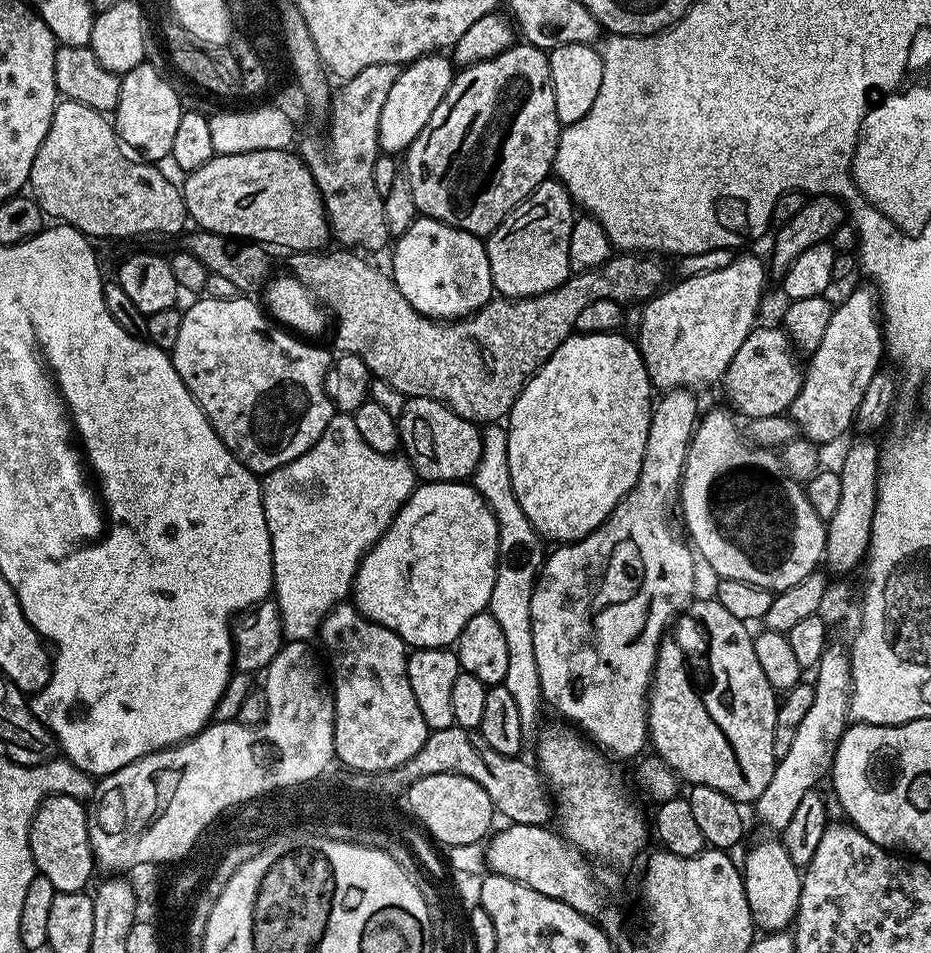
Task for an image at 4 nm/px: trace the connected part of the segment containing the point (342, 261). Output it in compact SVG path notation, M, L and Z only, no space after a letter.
M317 250L314 252L292 252L289 255L287 271L291 275L296 276L298 282L305 285L308 291L316 298L317 301L330 313L331 319L336 319L336 348L337 353L345 352L346 354L358 354L358 358L362 358L362 362L366 362L366 366L371 370L373 377L377 381L385 380L390 387L396 392L401 392L401 397L409 396L429 396L435 400L441 400L447 408L454 410L454 414L458 414L462 418L466 418L471 424L483 426L485 424L495 424L503 421L508 413L512 411L514 402L518 398L518 394L523 390L524 385L528 383L536 369L541 364L546 363L550 358L550 354L554 354L554 350L558 350L558 346L562 346L562 342L573 335L576 323L578 322L578 313L585 306L590 306L590 302L598 302L599 300L613 300L625 306L631 305L631 300L640 300L639 302L647 302L657 295L665 287L664 281L664 264L663 259L657 258L652 254L614 254L602 266L591 268L588 272L578 272L569 275L567 282L562 286L558 286L554 290L550 290L546 294L535 297L531 300L510 300L507 298L493 298L488 301L486 306L482 306L470 316L464 317L462 320L432 320L428 316L423 316L418 310L414 310L414 306L410 306L410 302L406 302L404 295L398 290L395 280L387 271L379 272L374 265L363 255L357 254L352 250L340 250L344 252L328 252L329 250Z

